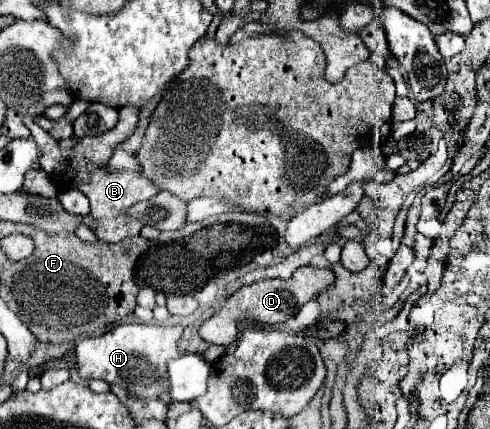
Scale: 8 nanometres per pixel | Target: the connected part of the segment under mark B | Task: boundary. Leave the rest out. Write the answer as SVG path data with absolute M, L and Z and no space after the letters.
M71 153L65 155L65 169L57 175L55 185L59 191L67 191L67 189L79 189L91 203L91 219L93 219L93 227L91 231L97 235L99 241L105 243L117 243L125 237L131 235L139 235L143 229L143 223L135 217L129 215L129 209L143 201L143 199L151 199L155 197L161 189L149 179L145 177L141 171L109 171L103 165L91 163L85 157L73 157Z

